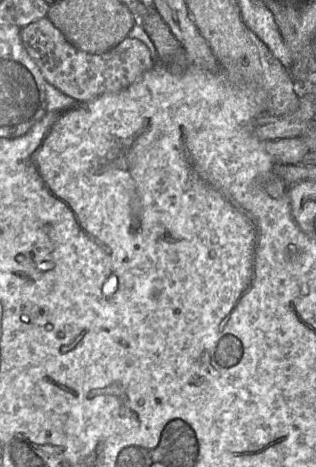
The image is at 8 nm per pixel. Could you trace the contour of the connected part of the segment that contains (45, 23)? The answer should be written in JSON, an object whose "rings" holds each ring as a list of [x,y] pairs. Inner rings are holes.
{"rings":[[[48,17],[41,18],[22,28],[21,40],[45,79],[77,102],[89,102],[106,93],[118,93],[155,65],[149,48],[137,38],[126,37],[107,52],[91,54],[70,43]]]}

